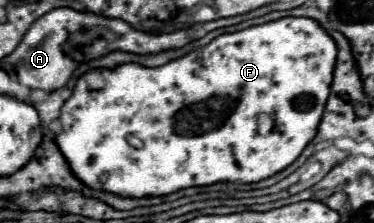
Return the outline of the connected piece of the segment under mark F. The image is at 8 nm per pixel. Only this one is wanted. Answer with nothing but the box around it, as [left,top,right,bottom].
[56,16,338,198]

